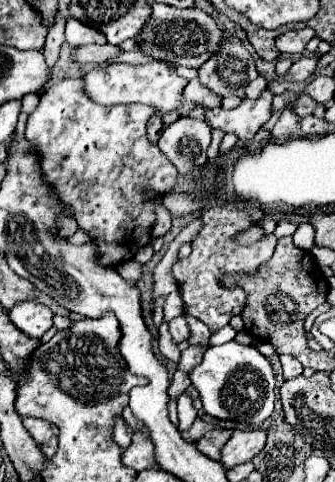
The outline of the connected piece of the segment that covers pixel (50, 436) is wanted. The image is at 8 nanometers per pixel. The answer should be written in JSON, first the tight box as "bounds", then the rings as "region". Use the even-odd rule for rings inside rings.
{"bounds":[23,418,57,458],"region":[[[25,418],[23,426],[33,436],[33,440],[39,444],[39,448],[47,458],[51,458],[57,452],[55,426],[51,426],[47,420],[37,420],[37,418]]]}

